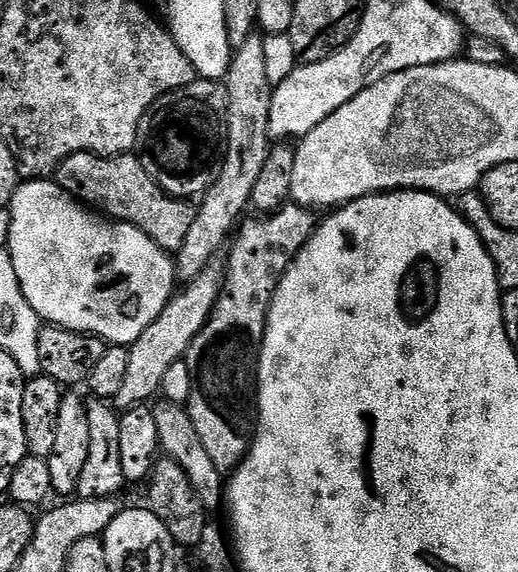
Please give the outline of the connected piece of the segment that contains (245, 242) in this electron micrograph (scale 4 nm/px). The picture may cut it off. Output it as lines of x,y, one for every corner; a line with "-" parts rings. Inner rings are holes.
286,202
269,215
259,215
256,218
258,220
247,219
237,229
229,249
230,262
224,267
222,293
204,330
196,334
190,347
188,359
194,370
196,388
200,396
202,392
203,402
210,407
210,412
193,413
196,434
200,434
204,446
208,446
208,455
212,457
212,462
216,462
216,466
224,474
233,473
235,468
242,465
250,453
250,445
254,442
254,434
258,430
258,359
262,353
262,339
266,336
266,320
270,316
274,291
282,281
282,275
290,269
290,263
309,242
310,235
315,230
314,216
311,209

